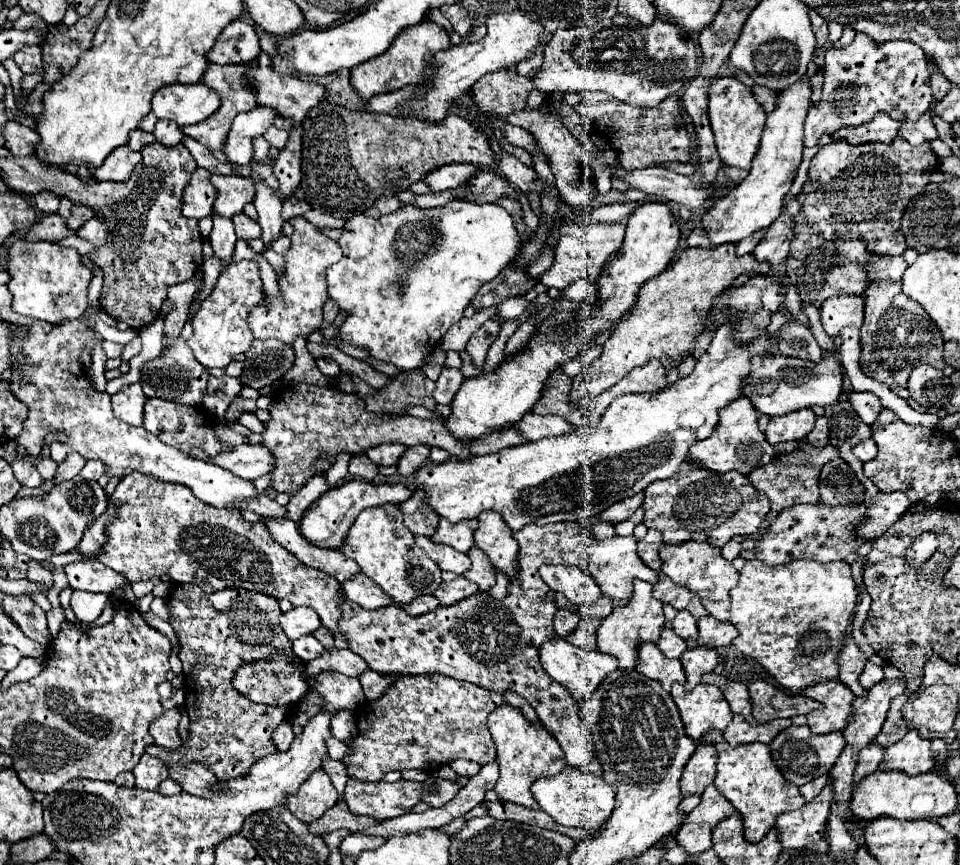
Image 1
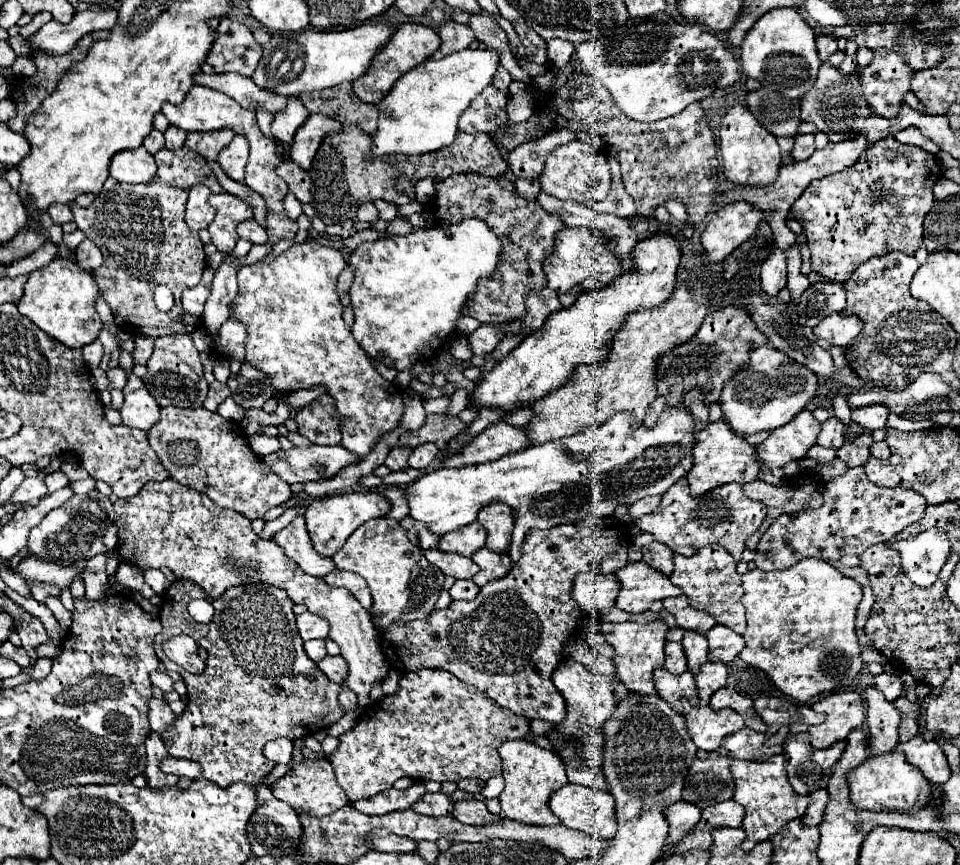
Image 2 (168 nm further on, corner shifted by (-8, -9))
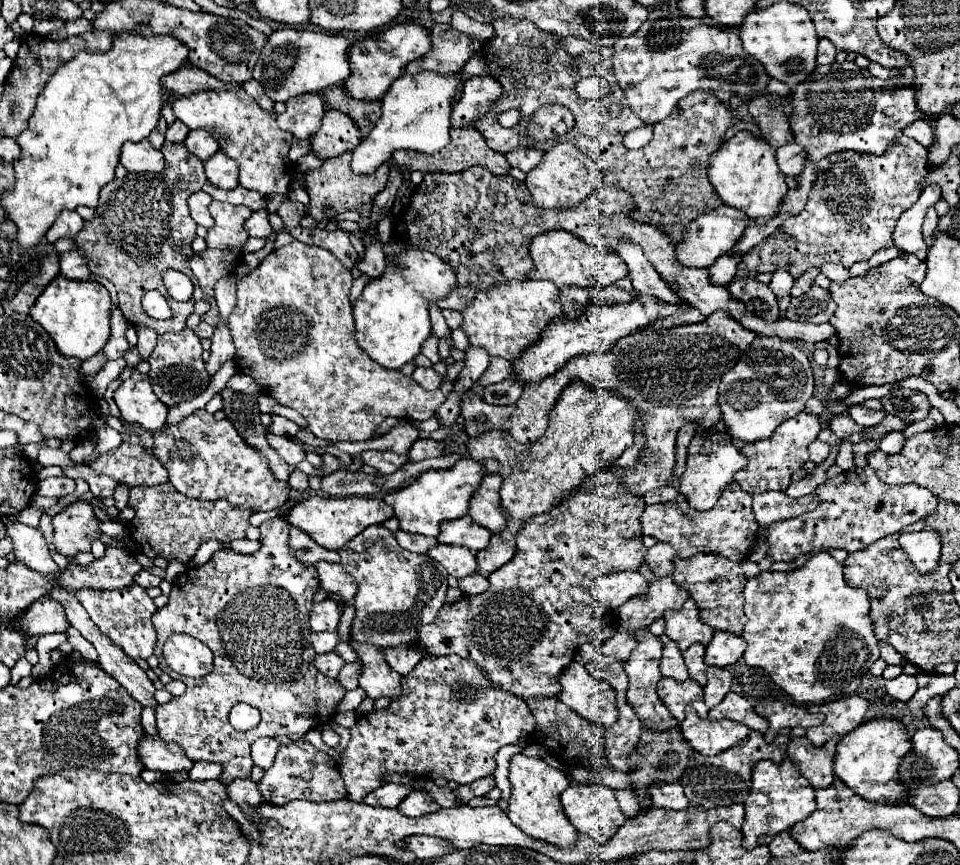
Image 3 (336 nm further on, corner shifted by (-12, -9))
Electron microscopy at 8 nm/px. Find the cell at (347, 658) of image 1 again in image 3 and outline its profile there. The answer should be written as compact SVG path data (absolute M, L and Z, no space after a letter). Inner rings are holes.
M327 652L327 654L319 654L315 656L315 666L319 672L323 672L325 676L329 678L337 678L339 670L345 666L345 660L333 652Z

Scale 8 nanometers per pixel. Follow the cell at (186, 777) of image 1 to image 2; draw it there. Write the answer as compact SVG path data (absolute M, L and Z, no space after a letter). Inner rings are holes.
M167 756L159 768L167 774L177 774L177 776L189 776L189 778L201 778L201 766L193 760L181 760L181 758L173 758L173 756Z

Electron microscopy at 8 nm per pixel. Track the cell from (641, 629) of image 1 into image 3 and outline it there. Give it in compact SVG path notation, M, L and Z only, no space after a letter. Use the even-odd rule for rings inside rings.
M619 626L619 632L625 632L625 634L631 634L635 640L637 640L637 646L635 650L631 652L629 660L623 662L625 666L625 672L629 676L629 688L627 688L627 700L629 704L635 708L635 714L639 716L639 720L649 726L649 728L673 728L677 726L677 720L669 714L667 706L661 702L661 698L657 696L657 682L663 678L661 676L661 670L659 670L659 662L661 662L661 650L663 650L663 644L657 636L653 636L647 628L641 628L641 630L629 630L629 628L623 628Z

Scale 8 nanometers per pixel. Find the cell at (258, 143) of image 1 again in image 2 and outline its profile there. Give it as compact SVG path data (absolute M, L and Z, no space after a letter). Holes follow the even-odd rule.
M255 110L257 114L257 122L259 122L259 128L263 130L263 134L271 134L271 120L273 120L273 114L269 114L267 110Z

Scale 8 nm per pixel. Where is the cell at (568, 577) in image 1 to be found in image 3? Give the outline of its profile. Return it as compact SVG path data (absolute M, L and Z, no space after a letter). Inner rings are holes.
M613 572L609 576L599 576L591 584L591 596L605 608L619 608L633 596L647 590L647 580L639 572Z

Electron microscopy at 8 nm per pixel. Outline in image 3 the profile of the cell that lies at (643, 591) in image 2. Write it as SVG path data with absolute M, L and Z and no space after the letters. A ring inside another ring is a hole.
M671 576L659 578L649 584L647 594L629 598L617 608L617 620L625 628L647 628L655 618L661 618L665 610L679 610L689 598L689 592L673 582Z

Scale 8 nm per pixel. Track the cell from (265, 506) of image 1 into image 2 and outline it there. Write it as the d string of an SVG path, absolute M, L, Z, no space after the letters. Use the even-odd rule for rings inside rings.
M297 516L291 524L287 524L285 528L277 532L272 540L283 548L283 552L293 562L301 566L301 570L305 570L305 574L325 576L335 570L335 564L331 558L325 558L315 552L311 538L307 534L303 516Z

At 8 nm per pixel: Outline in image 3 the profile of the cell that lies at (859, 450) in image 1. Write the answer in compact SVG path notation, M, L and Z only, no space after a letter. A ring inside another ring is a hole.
M891 432L891 434L885 434L881 440L879 440L879 450L883 450L885 454L897 454L903 446L903 440L905 436L901 432Z

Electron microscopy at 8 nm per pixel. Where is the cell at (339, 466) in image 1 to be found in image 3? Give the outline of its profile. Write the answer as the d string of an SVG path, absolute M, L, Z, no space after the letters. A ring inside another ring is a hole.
M293 240L267 254L253 272L237 282L237 306L229 316L229 328L237 348L235 362L239 372L251 376L263 394L303 414L317 438L367 442L377 438L381 422L389 416L419 422L431 418L445 402L445 396L441 390L423 390L411 376L403 376L399 370L379 366L359 348L353 334L355 322L349 304L351 284L351 270L337 262L329 250Z

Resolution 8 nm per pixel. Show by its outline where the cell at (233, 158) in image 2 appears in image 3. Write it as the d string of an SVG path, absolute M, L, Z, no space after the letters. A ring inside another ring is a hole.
M223 150L215 152L205 162L205 174L207 174L209 182L213 182L219 188L233 190L239 186L239 164L231 156L223 154Z

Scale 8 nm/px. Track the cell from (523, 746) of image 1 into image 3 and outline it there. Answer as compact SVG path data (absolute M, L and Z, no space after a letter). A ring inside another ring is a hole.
M515 754L509 762L509 782L511 782L511 798L509 798L509 820L519 826L531 838L545 840L555 846L571 846L577 840L577 830L567 820L559 796L569 786L569 778L559 770L549 766L539 756Z

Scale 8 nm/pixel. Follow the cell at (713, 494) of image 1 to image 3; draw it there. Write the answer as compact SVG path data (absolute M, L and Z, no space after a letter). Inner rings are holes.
M737 482L725 488L719 502L711 510L703 510L703 512L693 510L687 498L683 498L681 494L675 498L675 502L669 502L663 506L647 506L641 516L641 526L643 526L643 534L653 536L659 542L671 544L679 558L691 558L701 550L709 550L733 562L741 562L749 556L749 550L753 548L757 530L759 530L753 518L751 494L741 490Z

